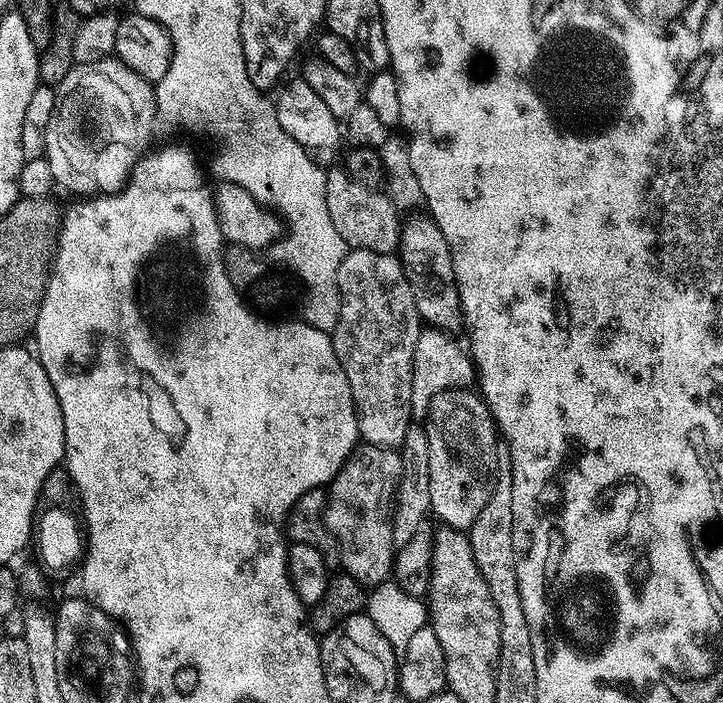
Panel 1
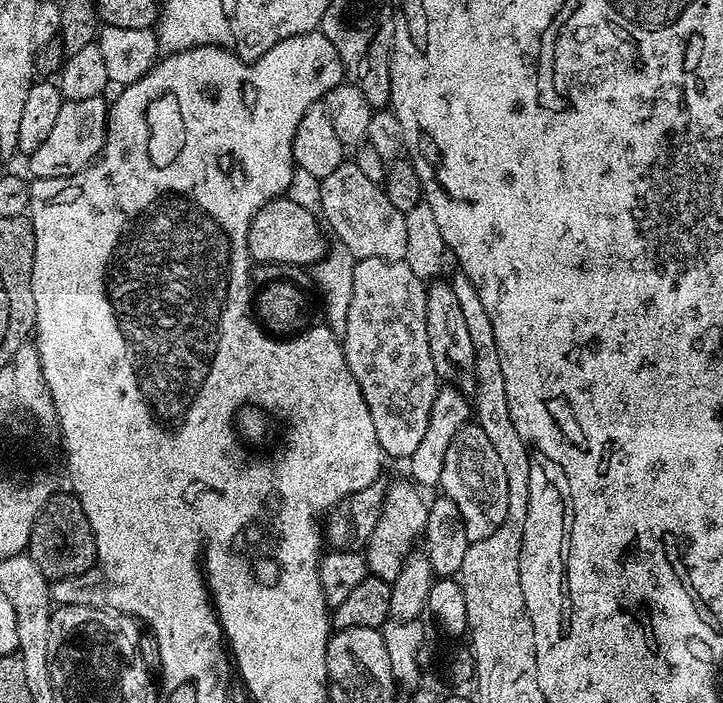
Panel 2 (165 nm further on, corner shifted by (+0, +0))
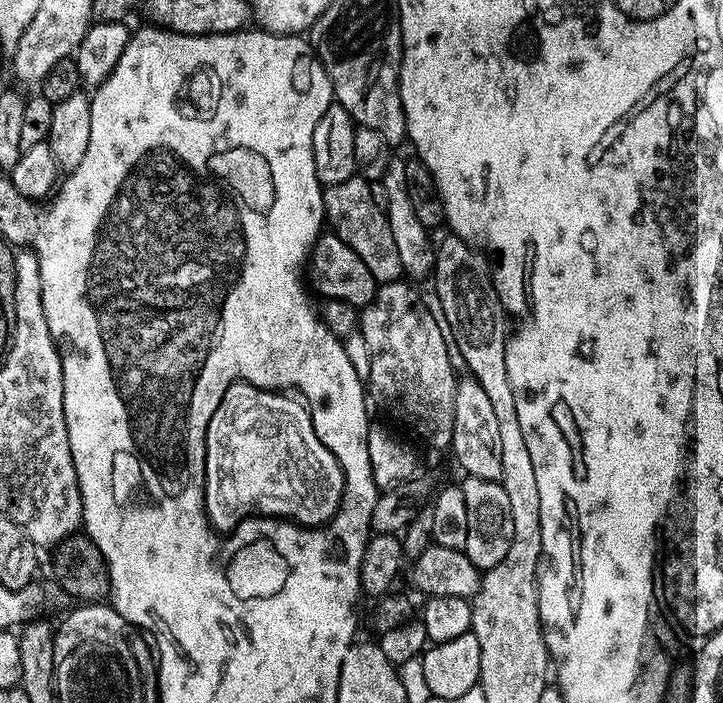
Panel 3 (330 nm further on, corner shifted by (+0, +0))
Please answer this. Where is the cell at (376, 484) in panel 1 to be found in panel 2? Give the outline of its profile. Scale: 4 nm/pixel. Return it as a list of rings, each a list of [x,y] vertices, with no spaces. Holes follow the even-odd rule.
[[[392,480],[387,485],[377,525],[363,549],[369,573],[389,582],[398,578],[398,570],[402,570],[402,566],[409,559],[408,551],[411,550],[412,543],[421,539],[428,517],[428,504],[420,497],[421,489],[415,483],[404,480]]]

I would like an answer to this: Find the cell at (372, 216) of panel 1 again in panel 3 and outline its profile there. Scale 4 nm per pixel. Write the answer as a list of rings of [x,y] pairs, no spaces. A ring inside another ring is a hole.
[[[359,175],[351,176],[346,182],[327,185],[324,188],[326,224],[334,235],[342,238],[346,246],[350,246],[350,250],[354,250],[354,254],[358,254],[358,258],[362,258],[362,262],[366,262],[370,274],[374,274],[377,282],[391,284],[404,276],[404,267],[400,265],[388,213],[375,204],[370,188],[369,181]]]

